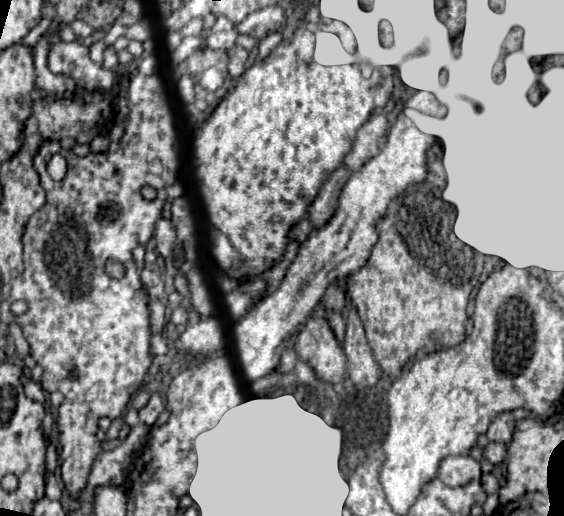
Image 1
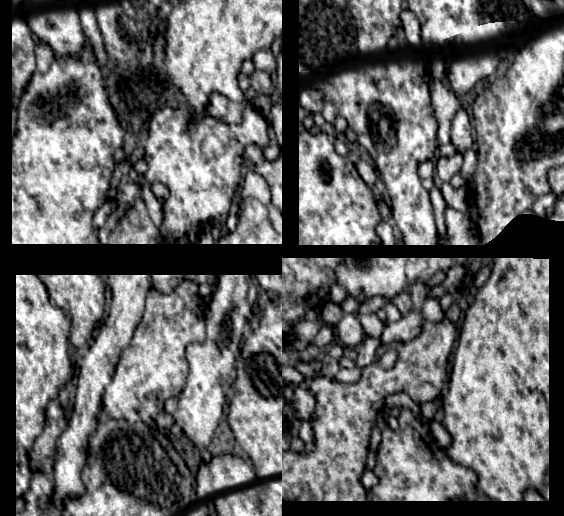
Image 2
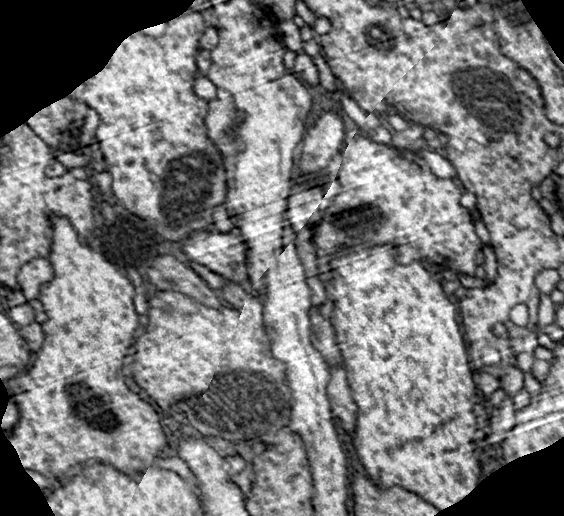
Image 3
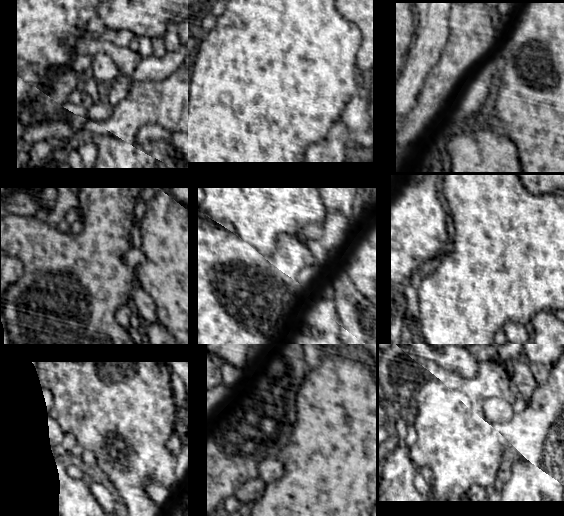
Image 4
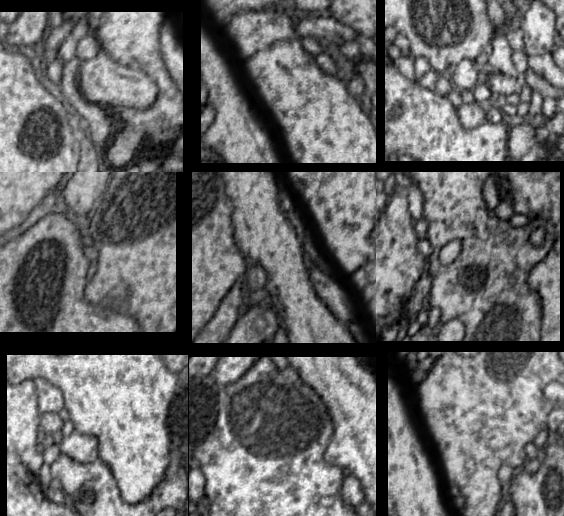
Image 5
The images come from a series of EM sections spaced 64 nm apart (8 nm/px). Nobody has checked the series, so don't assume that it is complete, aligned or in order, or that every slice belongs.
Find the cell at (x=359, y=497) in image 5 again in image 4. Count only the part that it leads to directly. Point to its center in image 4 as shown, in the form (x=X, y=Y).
(x=270, y=471)

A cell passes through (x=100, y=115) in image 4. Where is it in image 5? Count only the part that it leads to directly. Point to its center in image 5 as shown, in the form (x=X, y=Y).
(x=469, y=116)

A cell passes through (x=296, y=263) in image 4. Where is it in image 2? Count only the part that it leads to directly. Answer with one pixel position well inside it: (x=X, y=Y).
(x=472, y=18)

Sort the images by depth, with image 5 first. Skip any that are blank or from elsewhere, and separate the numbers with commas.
5, 1, 3, 2, 4

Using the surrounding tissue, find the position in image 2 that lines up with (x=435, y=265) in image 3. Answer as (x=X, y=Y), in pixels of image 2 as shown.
(x=435, y=447)

